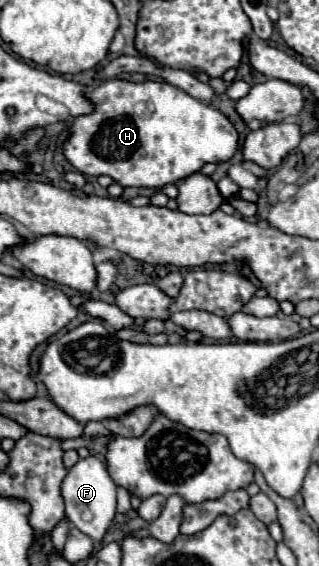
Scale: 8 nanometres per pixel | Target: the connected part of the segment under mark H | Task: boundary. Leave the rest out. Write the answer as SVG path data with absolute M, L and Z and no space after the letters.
M107 80L91 88L85 96L93 100L93 112L73 118L69 138L63 144L63 156L69 164L85 176L107 174L121 186L137 188L159 188L173 184L193 172L199 172L207 162L227 162L235 156L239 144L239 132L235 126L213 106L189 96L181 88L169 82L129 82L129 80Z

